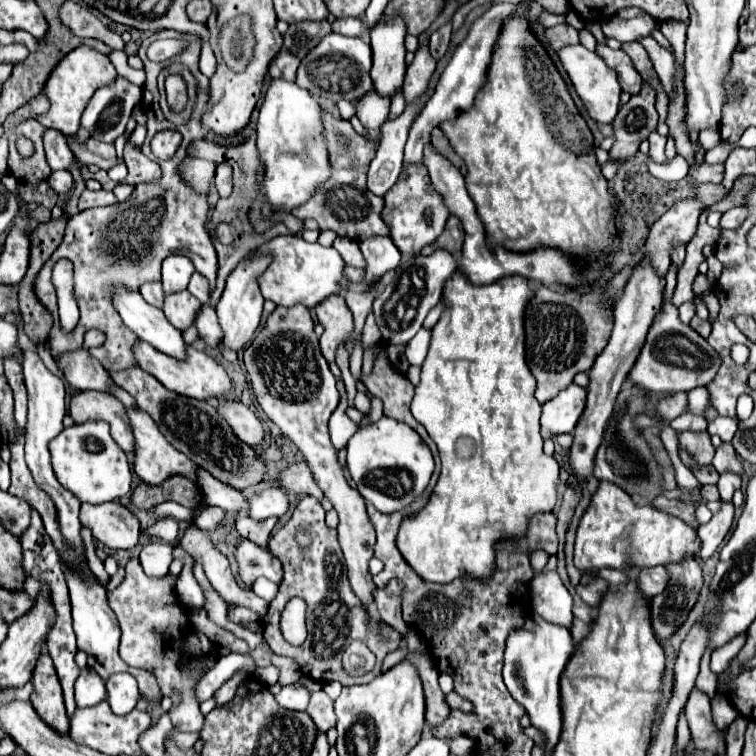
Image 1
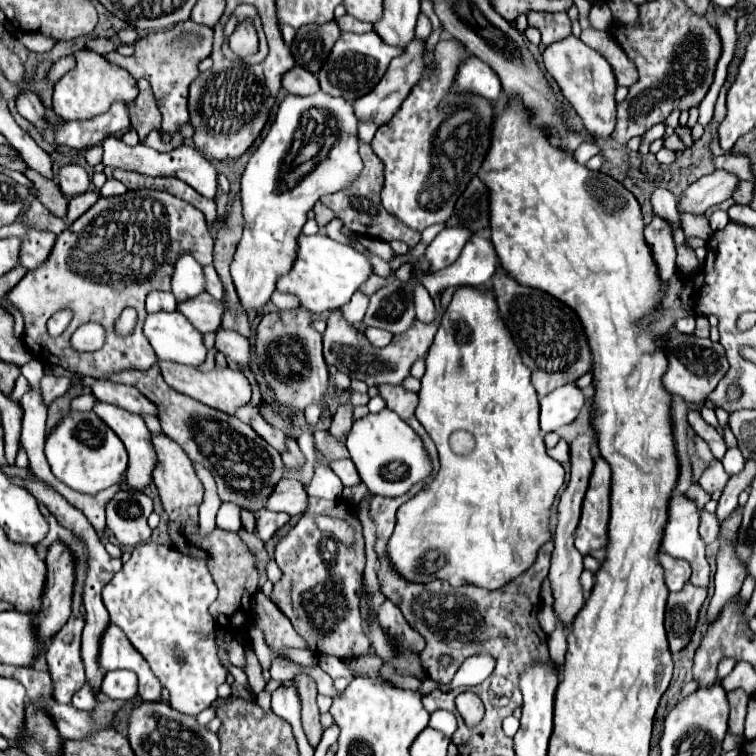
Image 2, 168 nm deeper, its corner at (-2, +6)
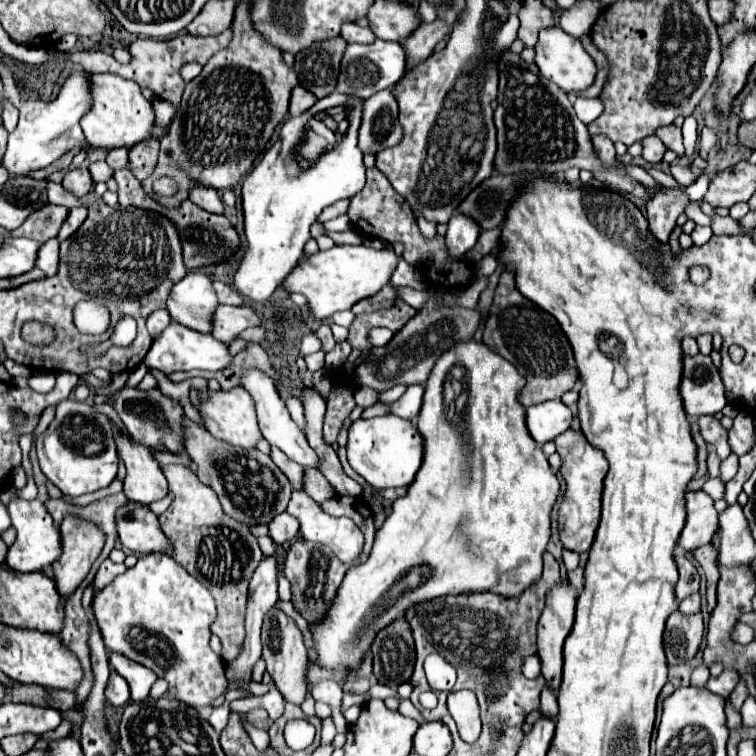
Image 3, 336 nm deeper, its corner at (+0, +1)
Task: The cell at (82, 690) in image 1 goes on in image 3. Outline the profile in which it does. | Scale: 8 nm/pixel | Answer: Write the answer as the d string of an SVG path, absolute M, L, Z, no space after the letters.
M64 719L64 723L62 723L54 733L50 731L50 735L42 735L40 739L52 739L52 741L56 741L56 739L68 737L68 735L72 733L72 725L74 725L74 723L72 723L72 719Z

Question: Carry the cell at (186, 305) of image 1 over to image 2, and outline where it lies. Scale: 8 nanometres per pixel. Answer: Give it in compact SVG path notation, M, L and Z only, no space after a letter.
M206 292L178 304L178 312L182 312L200 332L216 332L222 324L224 308L224 302L212 298Z

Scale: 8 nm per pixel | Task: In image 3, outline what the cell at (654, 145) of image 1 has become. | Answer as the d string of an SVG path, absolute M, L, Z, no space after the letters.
M678 163L670 165L670 171L672 171L672 177L674 177L680 185L690 185L690 183L696 181L696 175L694 175L688 167L682 167L682 165L678 165Z

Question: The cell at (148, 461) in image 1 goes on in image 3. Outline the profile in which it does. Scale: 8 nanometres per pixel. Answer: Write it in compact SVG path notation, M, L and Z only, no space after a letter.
M162 465L162 473L166 475L168 489L172 493L170 509L166 509L158 517L162 531L170 541L168 555L174 557L190 575L194 575L216 599L218 617L212 623L210 631L222 641L224 663L232 663L242 653L246 637L244 619L248 601L248 581L264 555L248 527L242 527L242 523L230 519L222 511L214 491L206 487L188 467Z

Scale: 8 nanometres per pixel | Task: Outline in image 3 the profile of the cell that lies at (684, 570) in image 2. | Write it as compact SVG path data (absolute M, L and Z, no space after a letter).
M678 553L674 557L676 565L678 565L678 571L680 571L680 579L676 583L676 599L682 601L684 597L688 597L690 593L698 591L698 583L700 583L700 575L696 571L696 567L692 565L692 561L684 555L684 553Z

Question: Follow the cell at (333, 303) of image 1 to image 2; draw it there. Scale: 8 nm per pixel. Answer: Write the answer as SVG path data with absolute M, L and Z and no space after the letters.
M440 296L434 298L436 304L436 312L438 316L430 322L424 324L420 320L416 320L412 324L412 330L406 330L404 334L396 334L392 338L392 342L388 344L388 348L374 348L364 334L358 334L356 328L352 328L344 316L338 310L332 310L328 316L328 326L324 332L324 360L328 366L338 366L344 374L348 374L350 378L362 380L368 386L382 386L382 384L402 384L402 380L406 376L410 376L410 368L418 358L424 358L428 348L432 346L434 334L440 326L440 318L444 314L444 308L440 304Z

